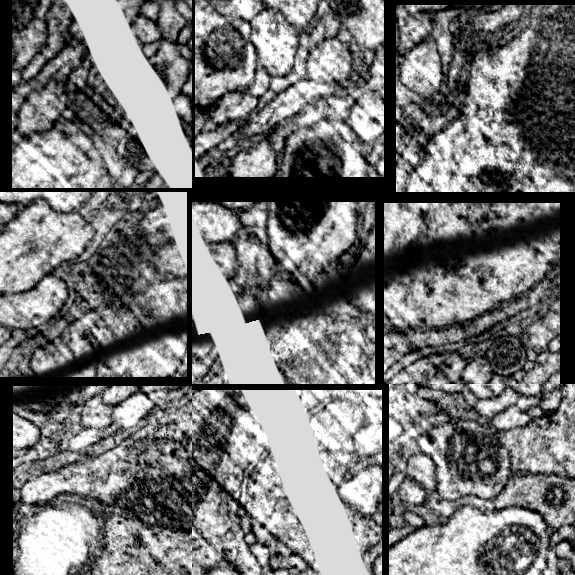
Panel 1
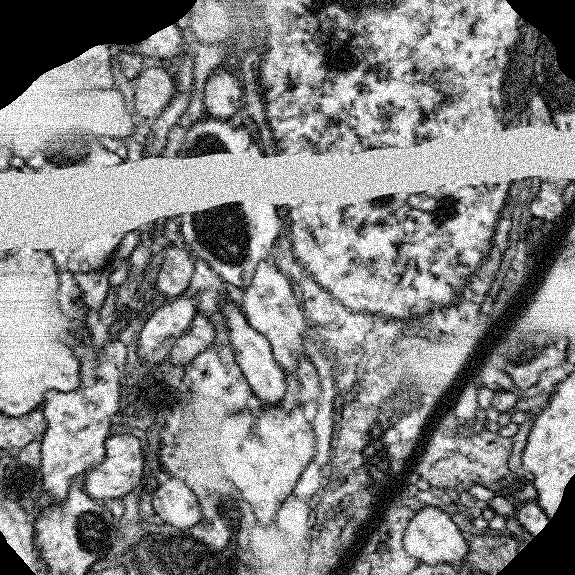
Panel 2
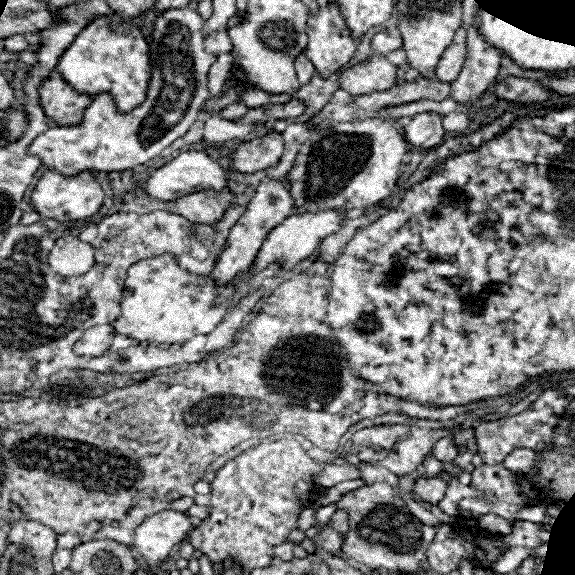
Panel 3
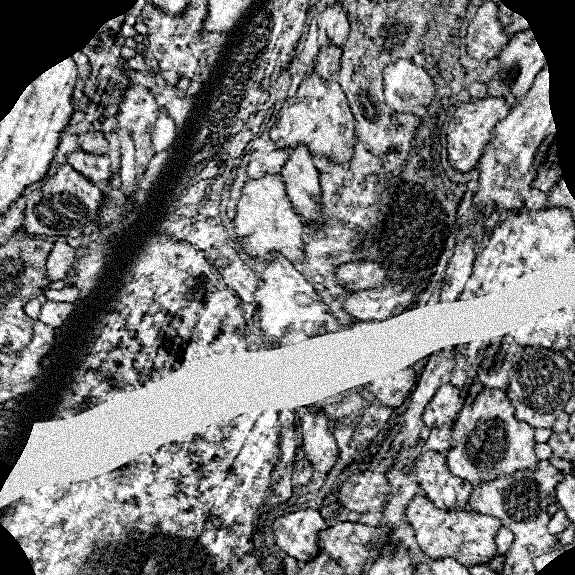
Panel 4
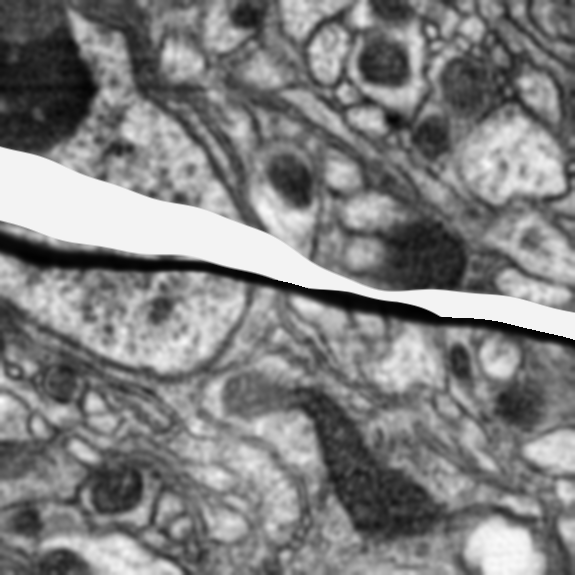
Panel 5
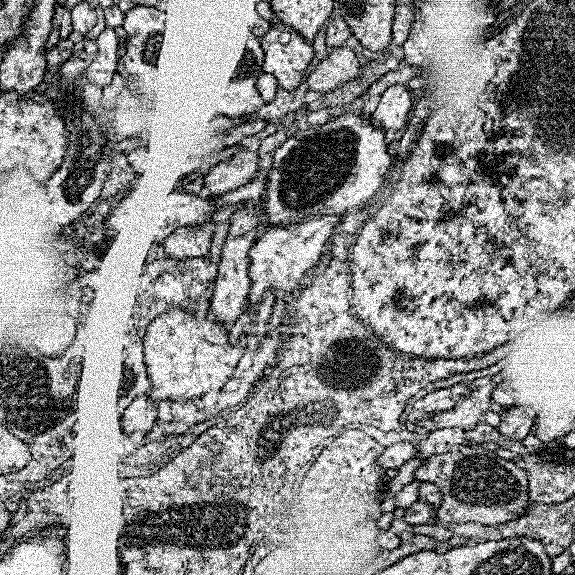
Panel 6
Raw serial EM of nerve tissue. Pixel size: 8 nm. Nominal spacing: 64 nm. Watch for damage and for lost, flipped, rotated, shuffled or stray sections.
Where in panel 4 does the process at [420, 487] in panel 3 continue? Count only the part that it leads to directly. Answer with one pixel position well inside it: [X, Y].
[52, 314]

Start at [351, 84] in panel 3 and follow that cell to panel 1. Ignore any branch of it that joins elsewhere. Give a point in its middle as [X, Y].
[333, 62]

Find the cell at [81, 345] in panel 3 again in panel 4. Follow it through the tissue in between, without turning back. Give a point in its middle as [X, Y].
[333, 20]

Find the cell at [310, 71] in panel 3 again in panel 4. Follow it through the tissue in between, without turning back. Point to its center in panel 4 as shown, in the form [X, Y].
[437, 441]

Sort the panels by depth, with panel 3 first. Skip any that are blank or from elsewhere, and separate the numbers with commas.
3, 6, 2, 1, 5, 4

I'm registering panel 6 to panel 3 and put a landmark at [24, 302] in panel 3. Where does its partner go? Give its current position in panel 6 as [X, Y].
[29, 389]

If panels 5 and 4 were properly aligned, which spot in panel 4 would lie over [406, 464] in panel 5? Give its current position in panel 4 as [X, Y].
[272, 51]

